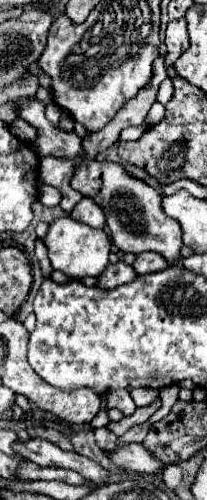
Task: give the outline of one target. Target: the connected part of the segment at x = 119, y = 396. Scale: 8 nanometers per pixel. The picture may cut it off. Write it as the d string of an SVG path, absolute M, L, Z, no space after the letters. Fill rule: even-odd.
M126 389L110 391L110 393L108 393L106 407L108 407L108 409L116 407L116 409L120 409L124 415L132 415L132 413L136 411L136 405L134 405L134 401L132 401L132 397L130 397L130 393L128 393Z

